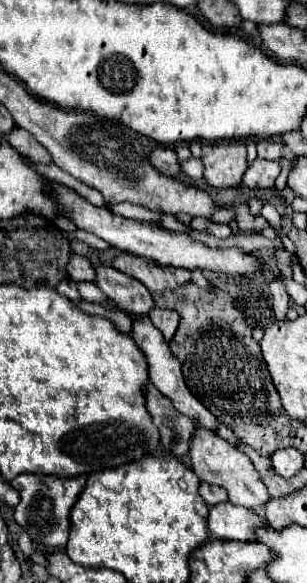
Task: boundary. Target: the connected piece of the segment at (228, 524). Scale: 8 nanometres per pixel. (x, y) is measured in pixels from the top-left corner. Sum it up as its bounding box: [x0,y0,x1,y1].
[207,501,263,541]

